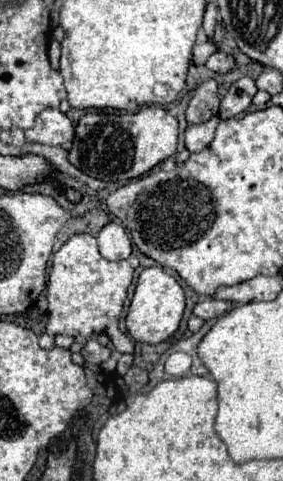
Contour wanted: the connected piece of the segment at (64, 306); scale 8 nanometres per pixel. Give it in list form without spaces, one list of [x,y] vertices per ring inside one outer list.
[[[78,235],[68,239],[52,259],[52,269],[48,275],[48,325],[46,333],[72,335],[72,337],[98,337],[106,333],[116,351],[134,355],[134,343],[129,335],[118,329],[118,319],[132,283],[134,269],[128,261],[108,261],[100,255],[96,237]]]

